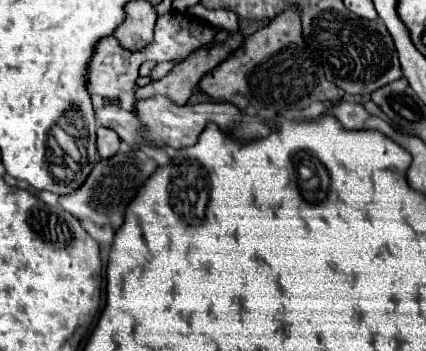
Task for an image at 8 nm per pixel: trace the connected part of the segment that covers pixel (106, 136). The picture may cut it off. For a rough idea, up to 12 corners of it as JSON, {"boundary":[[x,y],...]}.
{"boundary":[[98,129],[98,153],[102,159],[120,151],[120,137]]}

